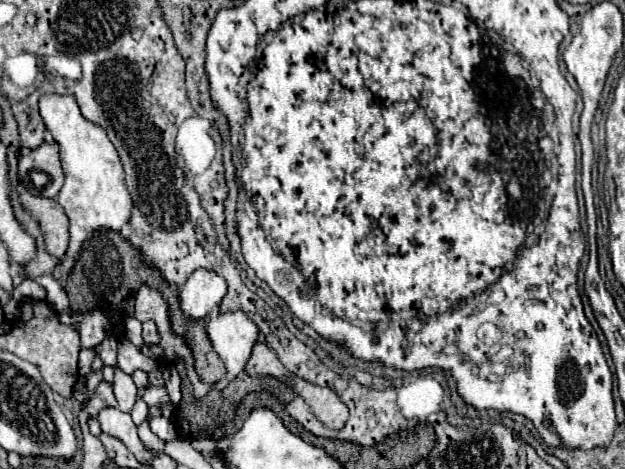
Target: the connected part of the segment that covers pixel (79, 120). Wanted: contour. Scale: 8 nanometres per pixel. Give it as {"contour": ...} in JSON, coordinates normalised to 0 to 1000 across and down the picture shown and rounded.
{"contour":[[[74,198],[64,207],[64,245],[83,284],[83,292],[96,309],[99,360],[106,373],[102,399],[96,403],[93,433],[102,441],[112,467],[112,522],[106,548],[96,557],[86,578],[86,595],[109,578],[118,565],[118,539],[128,535],[134,510],[157,488],[192,493],[195,480],[208,467],[211,420],[205,416],[198,390],[198,356],[192,348],[192,330],[186,330],[186,313],[173,296],[166,271],[154,271],[154,262],[141,262],[134,254],[118,203],[93,203]]]}

